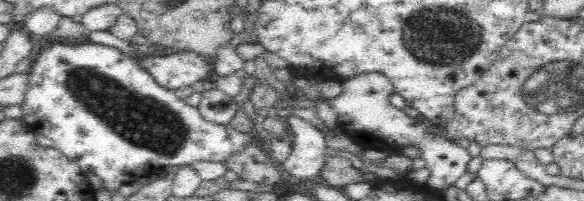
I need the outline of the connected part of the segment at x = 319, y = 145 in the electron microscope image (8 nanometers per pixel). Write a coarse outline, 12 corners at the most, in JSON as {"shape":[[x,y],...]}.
{"shape":[[295,115],[285,120],[293,142],[283,170],[299,184],[320,175],[323,132]]}

